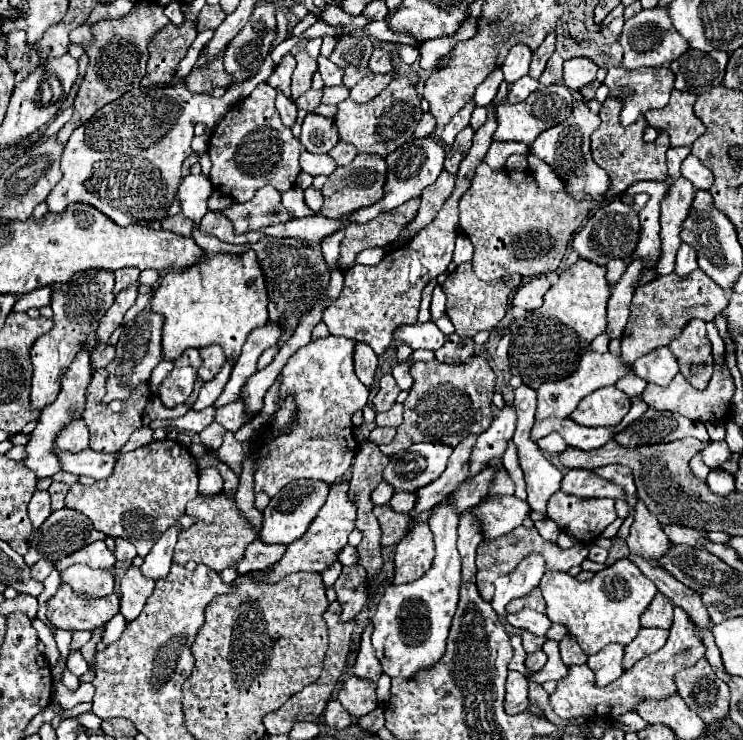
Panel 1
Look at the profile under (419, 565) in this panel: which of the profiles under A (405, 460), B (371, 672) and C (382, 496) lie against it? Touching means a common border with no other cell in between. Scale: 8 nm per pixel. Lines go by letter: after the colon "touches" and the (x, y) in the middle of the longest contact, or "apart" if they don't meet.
A: apart
B: apart
C: apart

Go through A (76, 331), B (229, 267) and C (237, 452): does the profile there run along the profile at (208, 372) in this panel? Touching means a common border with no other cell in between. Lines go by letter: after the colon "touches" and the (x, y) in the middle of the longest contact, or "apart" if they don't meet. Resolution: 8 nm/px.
A: apart
B: touches (219, 346)
C: apart

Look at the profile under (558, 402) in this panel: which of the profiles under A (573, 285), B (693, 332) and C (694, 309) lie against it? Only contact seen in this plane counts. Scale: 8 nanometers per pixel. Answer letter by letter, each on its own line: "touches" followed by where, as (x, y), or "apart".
A: touches (563, 377)
B: apart
C: touches (624, 361)

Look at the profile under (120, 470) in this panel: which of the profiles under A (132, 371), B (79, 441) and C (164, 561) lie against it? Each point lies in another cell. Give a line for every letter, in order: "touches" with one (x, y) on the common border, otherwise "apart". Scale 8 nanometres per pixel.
A: apart
B: apart
C: touches (162, 534)

